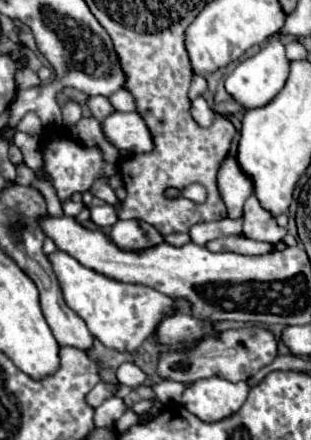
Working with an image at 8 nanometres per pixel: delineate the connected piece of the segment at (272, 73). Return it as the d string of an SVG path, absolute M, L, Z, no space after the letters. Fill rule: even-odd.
M270 40L266 48L262 48L256 56L242 60L232 70L232 74L224 80L224 88L240 106L250 110L266 106L284 88L286 78L288 78L288 58L284 54L284 46L278 40Z

